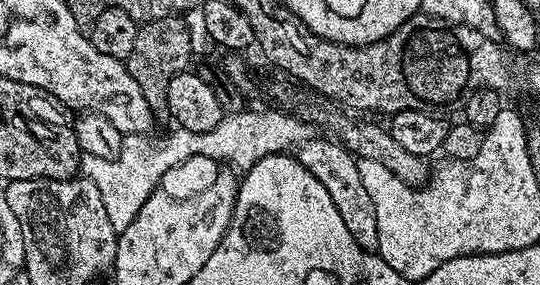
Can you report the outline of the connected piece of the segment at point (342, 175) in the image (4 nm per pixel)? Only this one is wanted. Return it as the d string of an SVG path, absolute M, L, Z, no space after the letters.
M318 138L302 144L295 152L297 161L311 174L315 174L319 182L323 182L323 190L331 194L331 202L335 202L335 210L339 210L339 218L343 218L347 230L351 230L351 236L359 242L359 246L366 250L376 249L379 242L376 212L374 202L371 202L371 197L367 194L359 176L358 157L336 139L328 139Z

